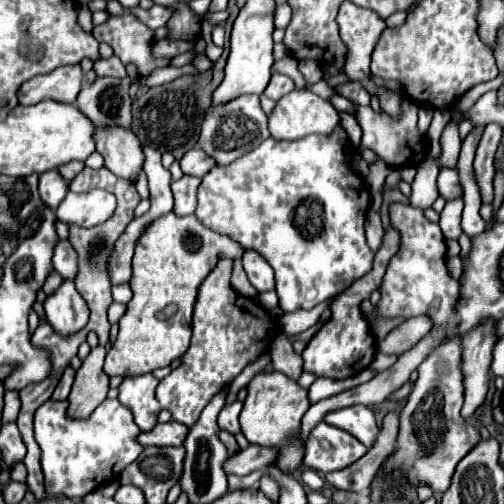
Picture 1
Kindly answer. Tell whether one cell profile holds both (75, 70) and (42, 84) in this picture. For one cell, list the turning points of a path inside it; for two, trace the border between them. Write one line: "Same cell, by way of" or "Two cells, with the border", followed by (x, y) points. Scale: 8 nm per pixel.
Same cell, by way of (60, 77)

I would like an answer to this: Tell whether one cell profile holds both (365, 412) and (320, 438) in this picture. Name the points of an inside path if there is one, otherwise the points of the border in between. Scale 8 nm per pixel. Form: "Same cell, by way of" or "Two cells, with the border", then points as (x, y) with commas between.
Two cells, with the border (324, 422), (333, 425), (333, 427), (343, 429), (347, 433), (351, 433), (353, 437), (356, 437), (368, 448)

